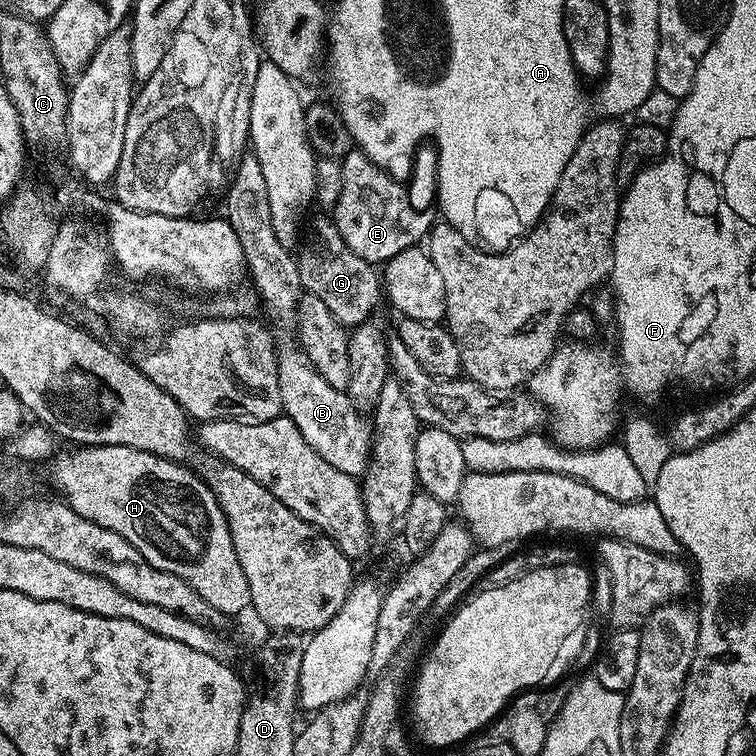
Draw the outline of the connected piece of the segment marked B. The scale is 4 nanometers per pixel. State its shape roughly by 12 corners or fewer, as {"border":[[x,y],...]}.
{"border":[[299,339],[276,340],[283,415],[363,477],[374,428]]}

